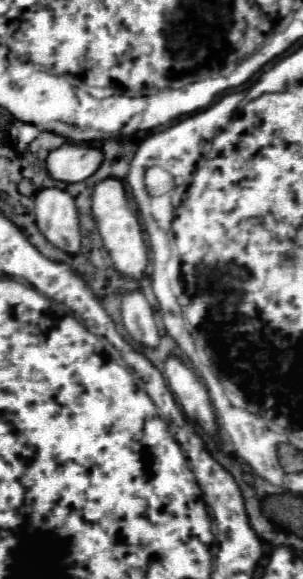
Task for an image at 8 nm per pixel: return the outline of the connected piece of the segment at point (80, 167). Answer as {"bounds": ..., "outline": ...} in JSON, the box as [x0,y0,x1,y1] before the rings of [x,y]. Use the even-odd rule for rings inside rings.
{"bounds":[47,144,103,184],"outline":[[[63,144],[47,156],[47,172],[53,180],[75,184],[89,178],[99,168],[101,162],[103,154],[95,148]]]}

